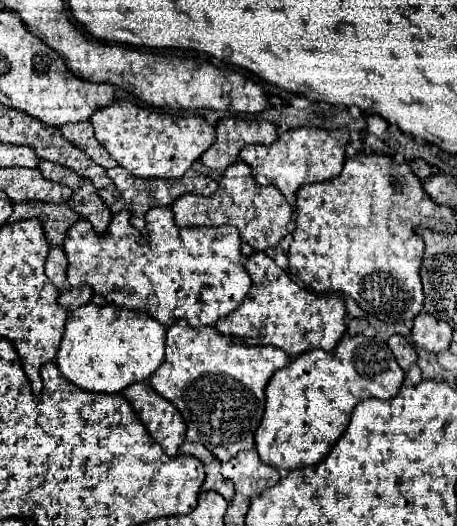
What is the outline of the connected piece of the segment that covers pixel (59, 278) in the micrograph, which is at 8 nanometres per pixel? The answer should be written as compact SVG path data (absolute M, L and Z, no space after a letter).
M52 247L48 257L46 257L46 275L60 291L70 289L70 285L66 281L66 267L68 267L66 255L64 255L62 247Z

